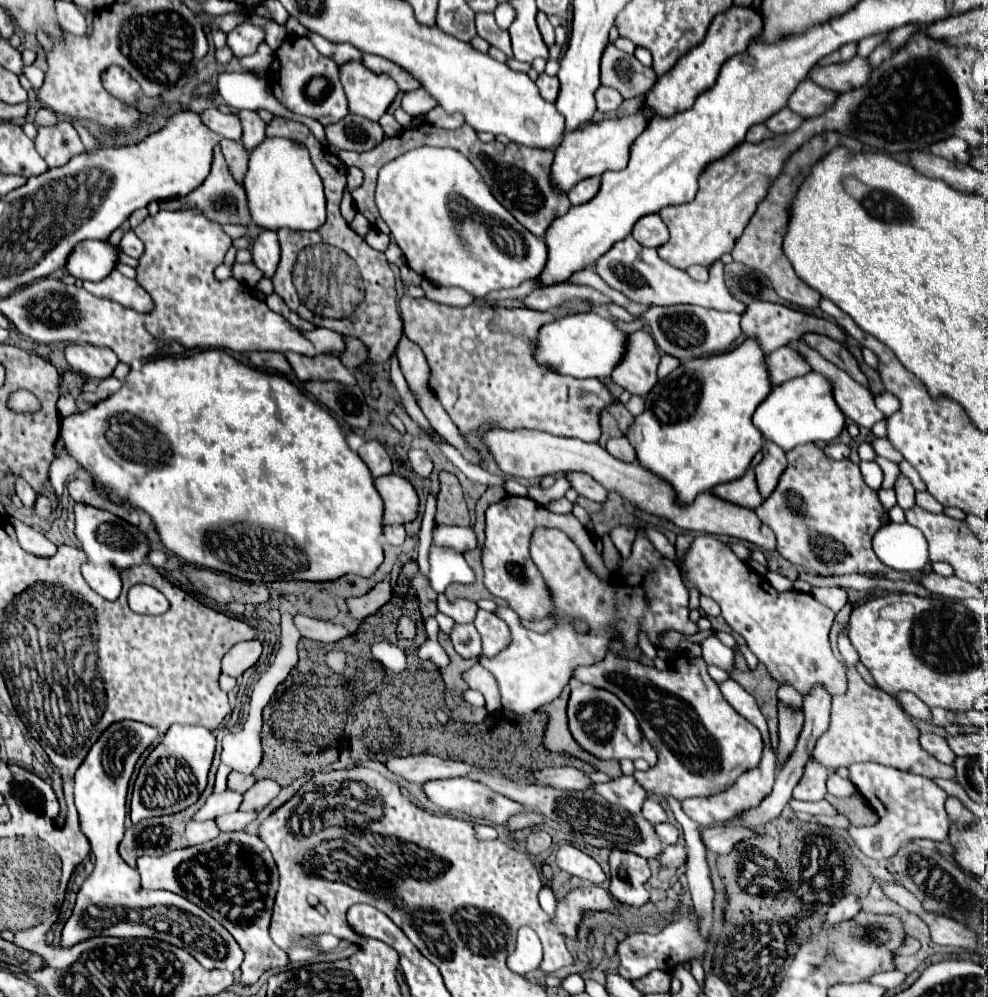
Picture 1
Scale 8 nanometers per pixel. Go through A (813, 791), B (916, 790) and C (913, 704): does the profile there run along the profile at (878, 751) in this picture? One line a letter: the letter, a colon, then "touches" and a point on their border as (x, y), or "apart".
A: touches (820, 765)
B: touches (893, 768)
C: touches (901, 707)

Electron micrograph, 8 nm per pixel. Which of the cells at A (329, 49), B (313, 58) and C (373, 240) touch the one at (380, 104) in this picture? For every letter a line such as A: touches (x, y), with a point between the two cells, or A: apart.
A: touches (351, 61)
B: touches (344, 90)
C: apart

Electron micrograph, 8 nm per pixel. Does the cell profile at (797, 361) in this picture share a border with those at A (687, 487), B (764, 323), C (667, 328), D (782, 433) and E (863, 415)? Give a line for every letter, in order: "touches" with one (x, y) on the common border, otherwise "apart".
A: touches (768, 370)
B: touches (777, 348)
C: apart
D: touches (792, 378)
E: touches (801, 355)

